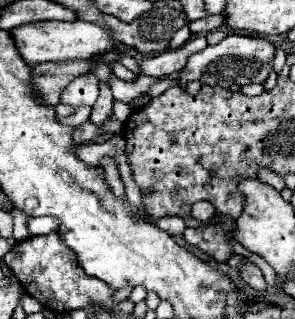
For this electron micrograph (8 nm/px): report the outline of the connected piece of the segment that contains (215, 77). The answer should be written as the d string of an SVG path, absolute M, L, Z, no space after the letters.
M230 34L216 46L206 46L202 52L192 54L192 60L188 60L186 68L182 70L180 84L186 86L192 80L206 82L206 70L208 70L208 86L222 86L232 88L234 84L244 86L250 82L264 84L270 76L270 62L274 60L274 44L266 38L254 38L254 36L240 36Z

